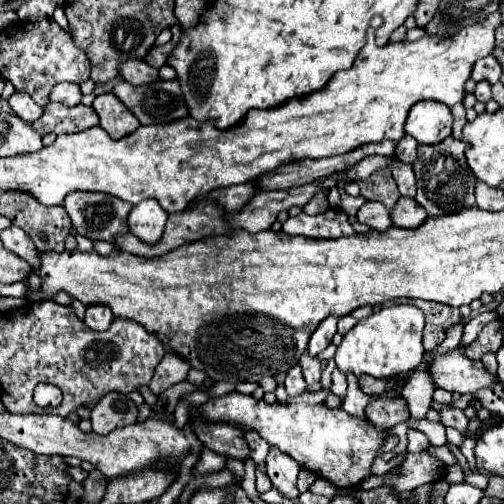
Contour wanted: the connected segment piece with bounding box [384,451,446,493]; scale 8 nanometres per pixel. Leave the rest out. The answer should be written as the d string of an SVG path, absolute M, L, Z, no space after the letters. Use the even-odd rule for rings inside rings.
M426 451L408 453L398 465L398 475L384 481L384 485L390 489L396 489L398 493L404 493L404 491L414 491L420 485L440 481L444 479L444 475L446 475L444 463L432 457L430 453Z

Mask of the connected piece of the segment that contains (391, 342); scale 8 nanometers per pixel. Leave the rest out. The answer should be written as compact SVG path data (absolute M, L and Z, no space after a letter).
M408 303L382 307L370 317L358 321L344 335L334 355L336 367L342 373L354 373L356 377L372 375L378 379L410 373L420 365L426 353L422 347L422 329L424 329L424 313L418 307Z

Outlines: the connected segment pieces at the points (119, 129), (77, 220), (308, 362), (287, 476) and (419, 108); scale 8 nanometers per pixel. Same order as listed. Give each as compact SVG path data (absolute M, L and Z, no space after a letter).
M112 93L98 95L92 103L92 109L100 117L100 127L112 139L120 139L124 135L130 135L140 127L138 119Z
M70 193L64 209L78 235L92 241L114 241L114 237L128 231L126 217L132 205L106 193Z
M304 353L300 357L300 367L302 367L302 373L304 373L304 379L308 385L314 385L320 381L320 373L322 373L322 363L318 357L312 357L308 353Z
M270 447L270 453L266 457L266 473L274 485L286 499L298 499L300 491L296 489L296 477L298 477L300 465L292 459L286 457L280 449Z
M420 101L410 109L408 121L406 121L406 135L414 137L420 145L436 145L442 143L452 133L452 113L448 105L436 103L436 101Z

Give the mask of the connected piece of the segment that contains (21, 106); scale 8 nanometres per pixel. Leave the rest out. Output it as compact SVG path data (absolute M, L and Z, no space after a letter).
M16 91L16 93L8 99L8 103L10 103L12 111L14 111L22 121L26 121L26 123L34 123L34 121L40 119L42 113L44 113L44 107L40 107L30 95L26 95L26 93L22 93L22 91Z

